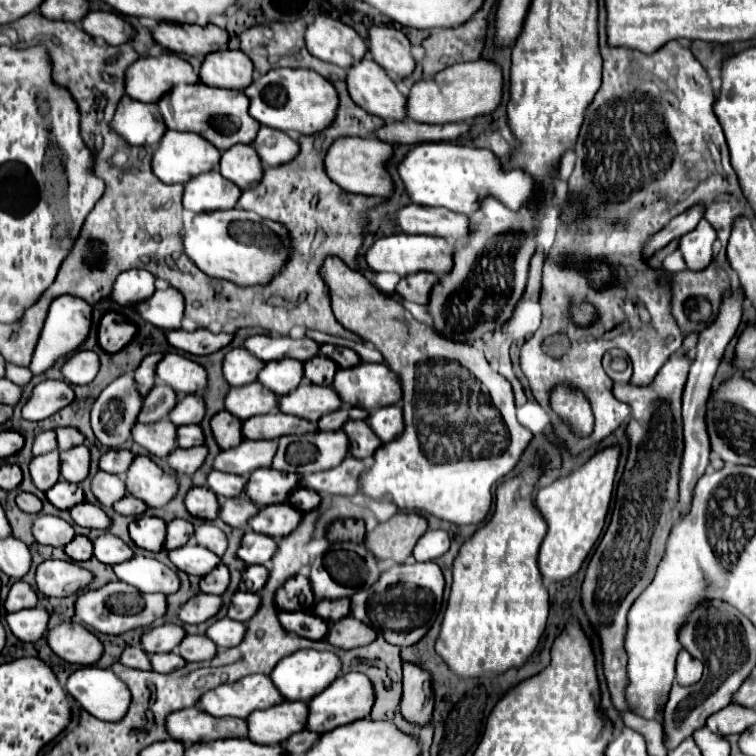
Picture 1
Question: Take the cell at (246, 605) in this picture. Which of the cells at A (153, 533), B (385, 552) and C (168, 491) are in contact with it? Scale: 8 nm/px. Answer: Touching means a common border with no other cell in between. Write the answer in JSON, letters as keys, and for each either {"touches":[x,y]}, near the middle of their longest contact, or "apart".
{"A":"apart","B":"apart","C":"apart"}

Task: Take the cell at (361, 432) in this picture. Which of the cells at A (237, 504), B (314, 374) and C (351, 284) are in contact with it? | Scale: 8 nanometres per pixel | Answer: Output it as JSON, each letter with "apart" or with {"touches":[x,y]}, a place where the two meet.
{"A":"apart","B":"apart","C":{"touches":[376,449]}}

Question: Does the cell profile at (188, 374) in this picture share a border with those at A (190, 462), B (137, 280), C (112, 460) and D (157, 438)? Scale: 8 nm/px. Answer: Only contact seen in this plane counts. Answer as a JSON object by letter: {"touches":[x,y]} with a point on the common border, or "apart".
{"A":"apart","B":"apart","C":"apart","D":"apart"}

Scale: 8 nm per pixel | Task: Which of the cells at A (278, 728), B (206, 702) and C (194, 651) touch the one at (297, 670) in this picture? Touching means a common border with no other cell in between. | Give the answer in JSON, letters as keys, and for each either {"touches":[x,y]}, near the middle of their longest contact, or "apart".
{"A":{"touches":[296,700]},"B":{"touches":[277,687]},"C":"apart"}

